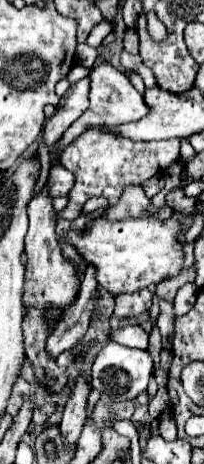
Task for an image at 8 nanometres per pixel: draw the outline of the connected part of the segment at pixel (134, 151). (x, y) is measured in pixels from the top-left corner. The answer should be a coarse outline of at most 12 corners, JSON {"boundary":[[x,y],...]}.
{"boundary":[[84,131],[60,155],[74,173],[76,219],[90,197],[122,189],[164,173],[180,139],[130,141]]}

